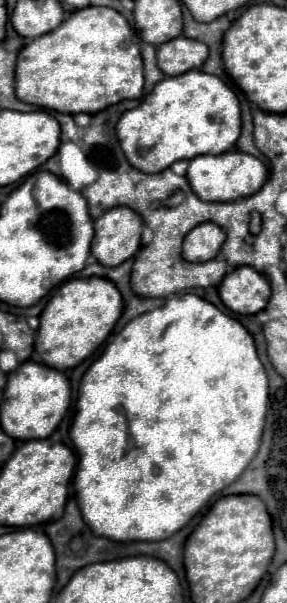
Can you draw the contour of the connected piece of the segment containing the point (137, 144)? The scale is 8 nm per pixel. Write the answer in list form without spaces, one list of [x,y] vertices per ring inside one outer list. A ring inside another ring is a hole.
[[[188,70],[180,76],[160,80],[138,108],[122,114],[116,134],[134,168],[162,172],[178,160],[232,150],[240,136],[240,104],[236,94],[218,76]]]

